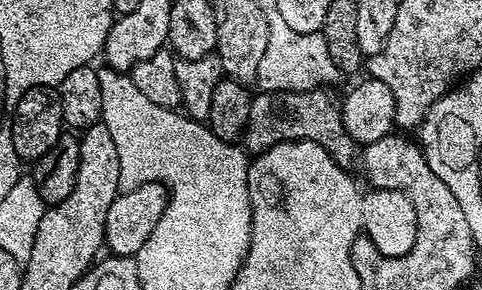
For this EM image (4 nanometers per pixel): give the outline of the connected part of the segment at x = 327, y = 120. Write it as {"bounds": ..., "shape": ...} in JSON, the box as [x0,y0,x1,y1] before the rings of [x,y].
{"bounds":[244,87,356,166],"shape":[[[325,87],[313,88],[311,92],[264,92],[259,91],[257,95],[251,99],[250,113],[248,114],[248,126],[244,133],[245,147],[251,153],[266,152],[272,146],[283,144],[286,140],[311,140],[320,146],[324,146],[324,150],[328,150],[328,154],[332,154],[332,158],[338,164],[350,166],[355,163],[356,143],[344,128],[344,122],[341,120],[342,105],[339,97],[334,97],[333,91],[327,90]]]}

